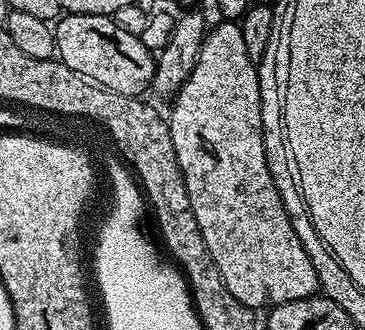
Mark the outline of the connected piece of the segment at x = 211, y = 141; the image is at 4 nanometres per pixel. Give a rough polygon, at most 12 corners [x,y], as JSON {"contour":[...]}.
{"contour":[[218,20],[167,113],[189,210],[254,311],[318,292]]}

